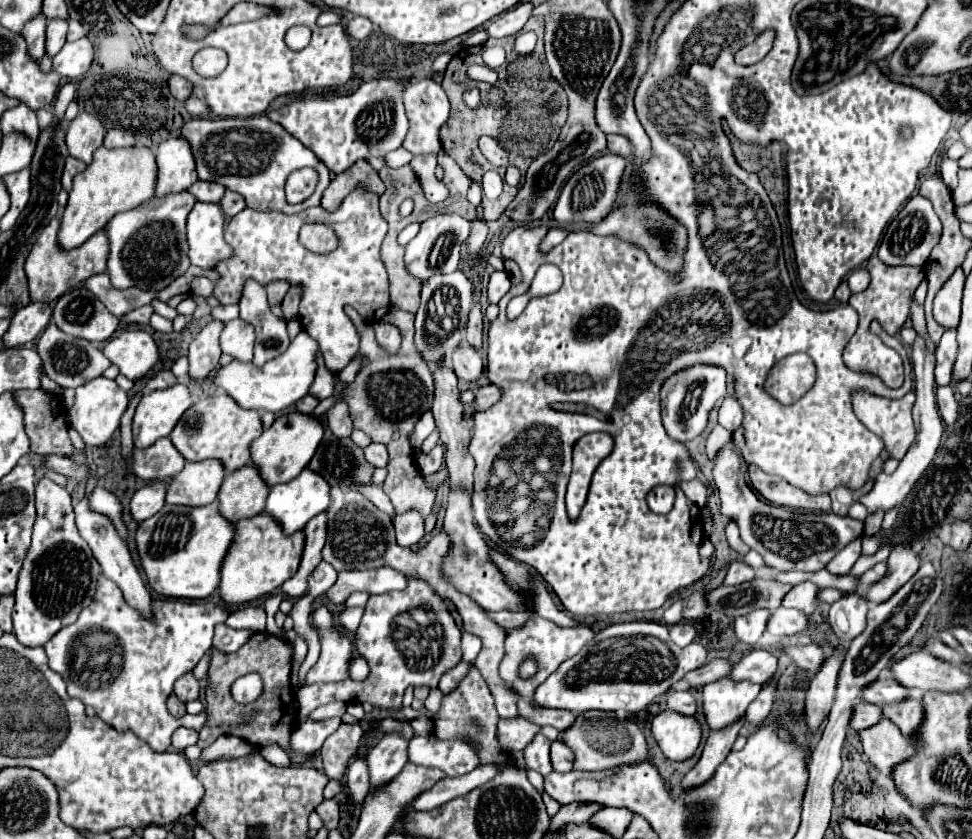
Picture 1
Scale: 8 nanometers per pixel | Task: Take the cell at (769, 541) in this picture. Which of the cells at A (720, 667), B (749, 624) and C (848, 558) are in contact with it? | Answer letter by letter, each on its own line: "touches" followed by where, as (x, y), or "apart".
A: apart
B: apart
C: touches (841, 549)

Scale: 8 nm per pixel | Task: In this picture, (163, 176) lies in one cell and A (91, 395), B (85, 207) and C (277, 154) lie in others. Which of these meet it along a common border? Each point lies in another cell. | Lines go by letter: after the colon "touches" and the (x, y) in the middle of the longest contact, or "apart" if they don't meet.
A: apart
B: touches (156, 172)
C: touches (192, 154)

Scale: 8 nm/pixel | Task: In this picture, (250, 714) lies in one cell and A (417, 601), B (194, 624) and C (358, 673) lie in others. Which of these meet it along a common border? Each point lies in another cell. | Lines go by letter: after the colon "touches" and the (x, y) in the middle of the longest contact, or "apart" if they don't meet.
A: touches (296, 706)
B: touches (206, 722)
C: apart

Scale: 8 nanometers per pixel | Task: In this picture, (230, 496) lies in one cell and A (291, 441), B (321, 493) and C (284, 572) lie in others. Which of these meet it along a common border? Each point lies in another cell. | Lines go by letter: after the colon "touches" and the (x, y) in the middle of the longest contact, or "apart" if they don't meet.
A: touches (259, 475)
B: touches (265, 500)
C: touches (248, 518)

